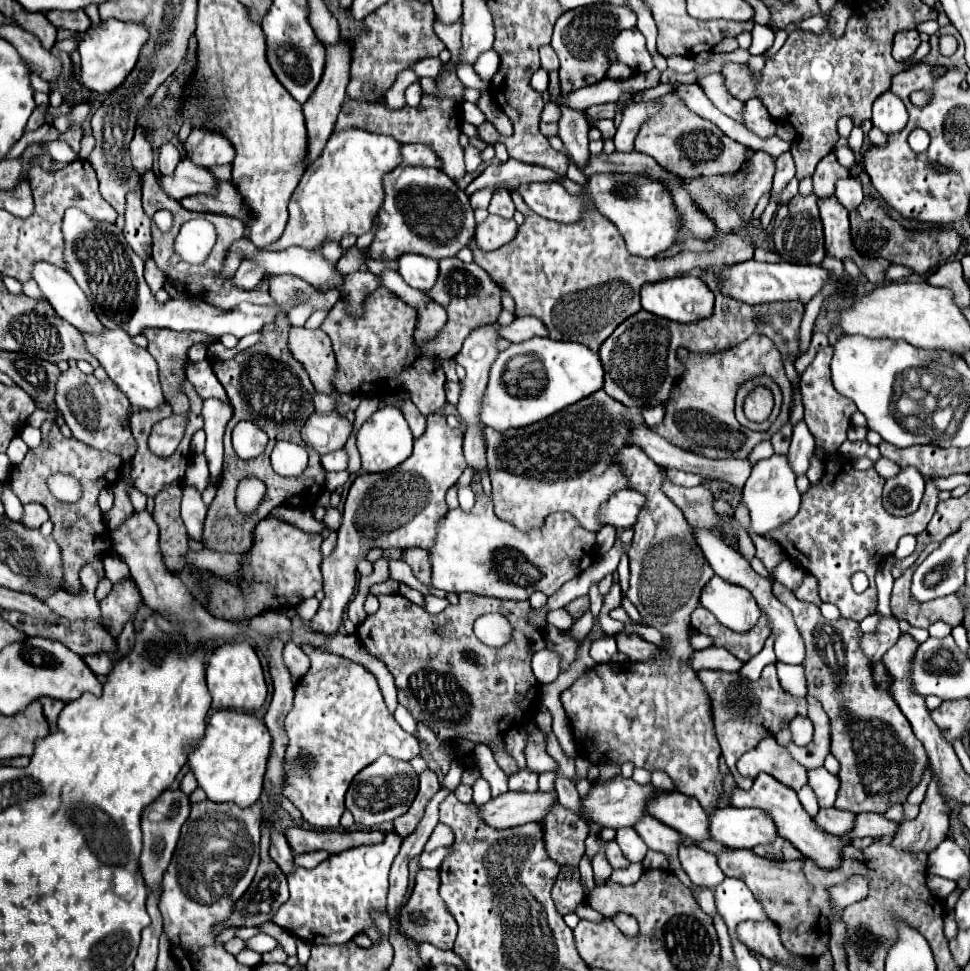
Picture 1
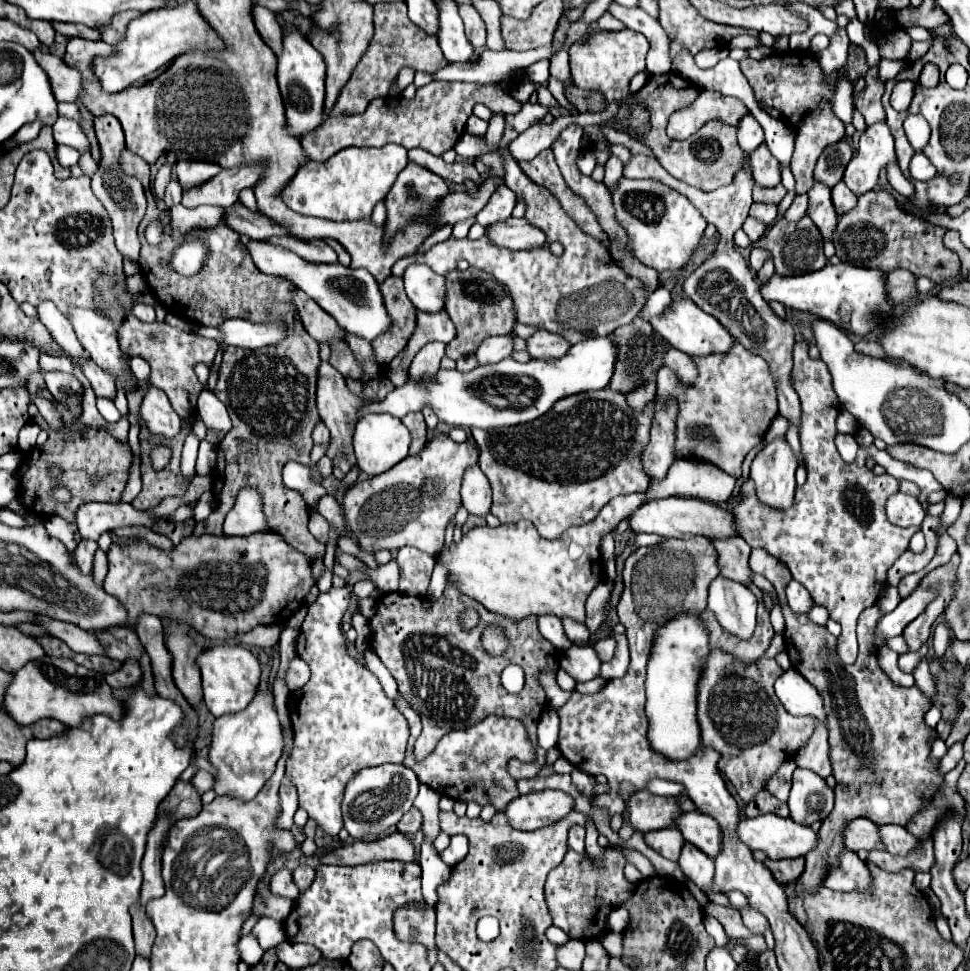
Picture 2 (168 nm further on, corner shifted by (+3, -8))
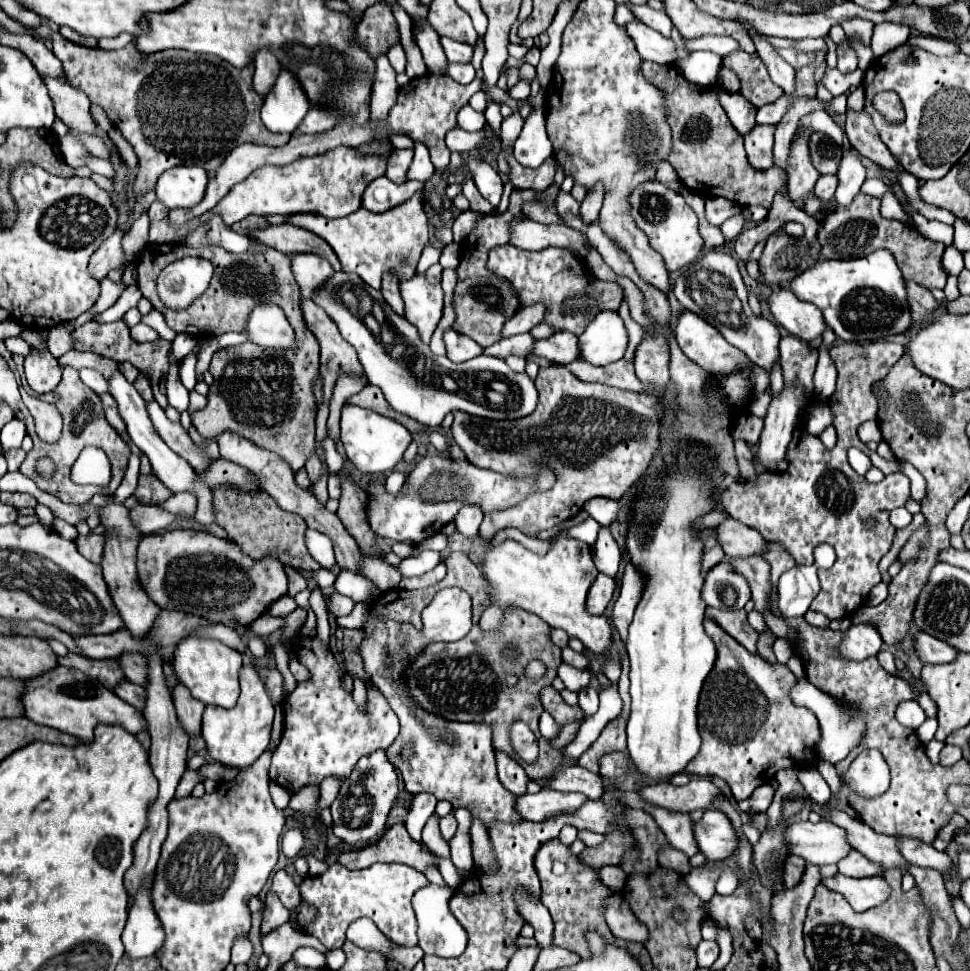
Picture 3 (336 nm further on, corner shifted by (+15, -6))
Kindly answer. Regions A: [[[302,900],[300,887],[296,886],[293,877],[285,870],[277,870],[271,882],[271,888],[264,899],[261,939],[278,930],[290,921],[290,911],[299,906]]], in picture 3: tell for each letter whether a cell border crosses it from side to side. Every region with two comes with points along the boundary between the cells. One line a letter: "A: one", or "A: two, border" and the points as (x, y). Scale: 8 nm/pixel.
A: two, border (268, 893), (274, 893), (290, 910)

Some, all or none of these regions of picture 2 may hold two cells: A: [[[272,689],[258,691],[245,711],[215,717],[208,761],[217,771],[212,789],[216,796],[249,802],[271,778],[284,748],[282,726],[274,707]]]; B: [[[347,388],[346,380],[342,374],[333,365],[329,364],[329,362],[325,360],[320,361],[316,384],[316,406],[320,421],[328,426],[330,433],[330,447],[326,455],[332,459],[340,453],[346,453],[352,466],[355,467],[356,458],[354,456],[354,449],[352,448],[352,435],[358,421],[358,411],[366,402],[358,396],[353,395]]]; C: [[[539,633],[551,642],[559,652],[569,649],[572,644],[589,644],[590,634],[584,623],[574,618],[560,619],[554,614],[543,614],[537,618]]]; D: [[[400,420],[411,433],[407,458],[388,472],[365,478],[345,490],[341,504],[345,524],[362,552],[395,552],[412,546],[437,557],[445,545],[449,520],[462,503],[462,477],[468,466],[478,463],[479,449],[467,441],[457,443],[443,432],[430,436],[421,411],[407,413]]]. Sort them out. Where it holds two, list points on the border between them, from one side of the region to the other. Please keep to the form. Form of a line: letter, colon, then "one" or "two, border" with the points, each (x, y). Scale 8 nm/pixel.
A: one
B: one
C: two, border (561, 619), (562, 629), (572, 643)
D: two, border (429, 435), (424, 445), (416, 454), (408, 455)

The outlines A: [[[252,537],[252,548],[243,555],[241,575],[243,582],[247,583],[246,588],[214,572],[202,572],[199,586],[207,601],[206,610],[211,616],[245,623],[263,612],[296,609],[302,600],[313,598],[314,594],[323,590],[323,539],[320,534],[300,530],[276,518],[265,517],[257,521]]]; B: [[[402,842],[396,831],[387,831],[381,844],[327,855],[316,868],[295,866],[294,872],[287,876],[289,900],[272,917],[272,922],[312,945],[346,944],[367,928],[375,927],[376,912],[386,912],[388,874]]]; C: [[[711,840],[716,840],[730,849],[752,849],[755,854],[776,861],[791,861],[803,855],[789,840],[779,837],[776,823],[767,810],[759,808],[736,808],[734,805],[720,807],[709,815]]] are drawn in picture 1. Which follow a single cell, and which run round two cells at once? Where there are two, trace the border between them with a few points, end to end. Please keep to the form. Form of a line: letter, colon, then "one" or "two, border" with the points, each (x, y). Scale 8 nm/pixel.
A: one
B: one
C: two, border (779, 837), (770, 844), (758, 844), (750, 848)

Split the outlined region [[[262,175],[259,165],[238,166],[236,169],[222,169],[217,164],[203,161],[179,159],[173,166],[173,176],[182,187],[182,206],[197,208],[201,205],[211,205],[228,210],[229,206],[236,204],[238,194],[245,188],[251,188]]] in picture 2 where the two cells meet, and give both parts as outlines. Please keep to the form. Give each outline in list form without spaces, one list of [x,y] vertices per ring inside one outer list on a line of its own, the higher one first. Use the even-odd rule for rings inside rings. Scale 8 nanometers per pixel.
[[[179,159],[173,166],[173,176],[181,184],[182,189],[200,186],[213,176],[220,174],[222,166],[203,161]]]
[[[259,165],[238,166],[236,169],[221,169],[220,174],[213,176],[200,186],[182,189],[182,206],[197,208],[211,205],[228,210],[236,204],[238,194],[245,188],[251,188],[262,175]]]

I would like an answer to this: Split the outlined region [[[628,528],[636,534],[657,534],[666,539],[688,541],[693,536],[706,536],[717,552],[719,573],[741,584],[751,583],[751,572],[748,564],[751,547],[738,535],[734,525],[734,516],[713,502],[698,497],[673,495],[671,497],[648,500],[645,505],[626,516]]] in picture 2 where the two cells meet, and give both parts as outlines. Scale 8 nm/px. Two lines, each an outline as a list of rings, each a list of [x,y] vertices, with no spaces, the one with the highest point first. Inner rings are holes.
[[[673,495],[671,497],[648,500],[645,505],[626,516],[628,528],[636,534],[657,534],[666,539],[688,541],[693,536],[706,536],[707,539],[724,539],[738,535],[734,516],[713,502],[698,497]]]
[[[739,535],[728,536],[724,539],[710,539],[711,545],[717,552],[719,573],[741,584],[751,583],[751,572],[748,564],[751,547]]]

